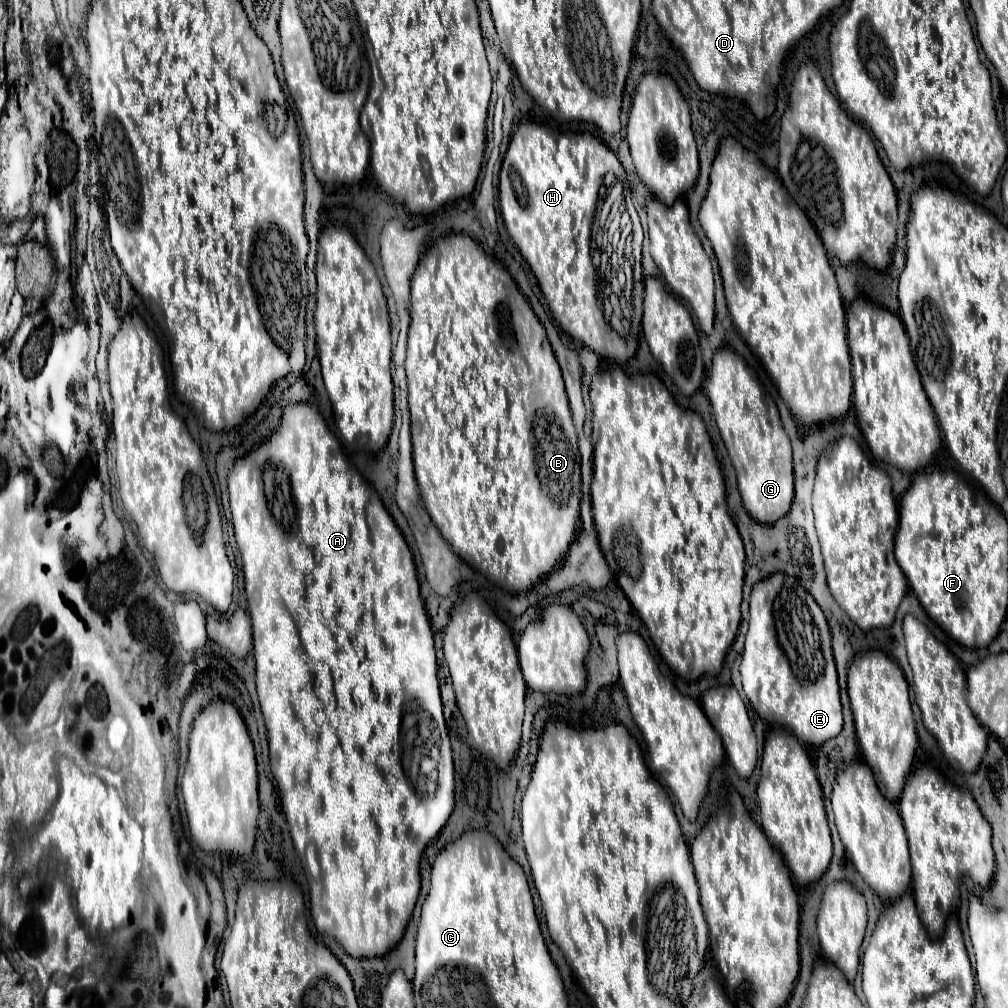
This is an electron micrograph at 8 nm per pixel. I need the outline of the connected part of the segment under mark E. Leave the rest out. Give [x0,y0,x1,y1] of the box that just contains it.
[739,574,843,746]

